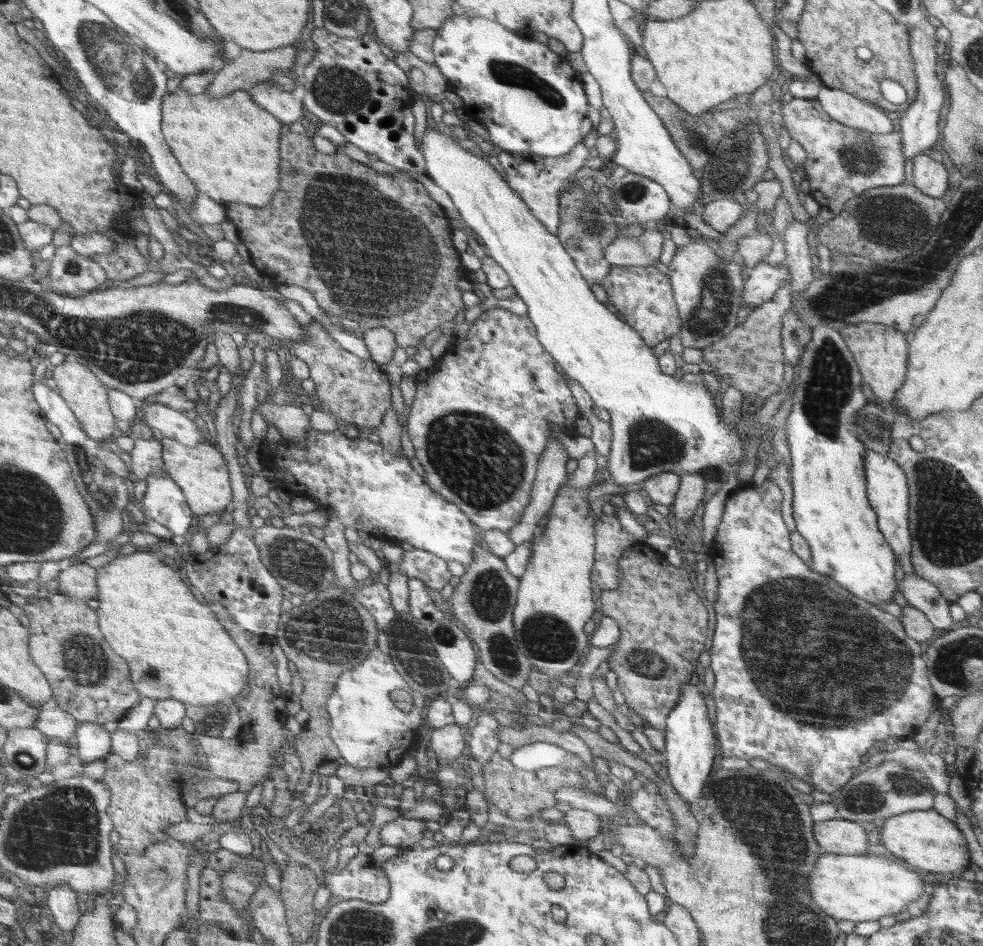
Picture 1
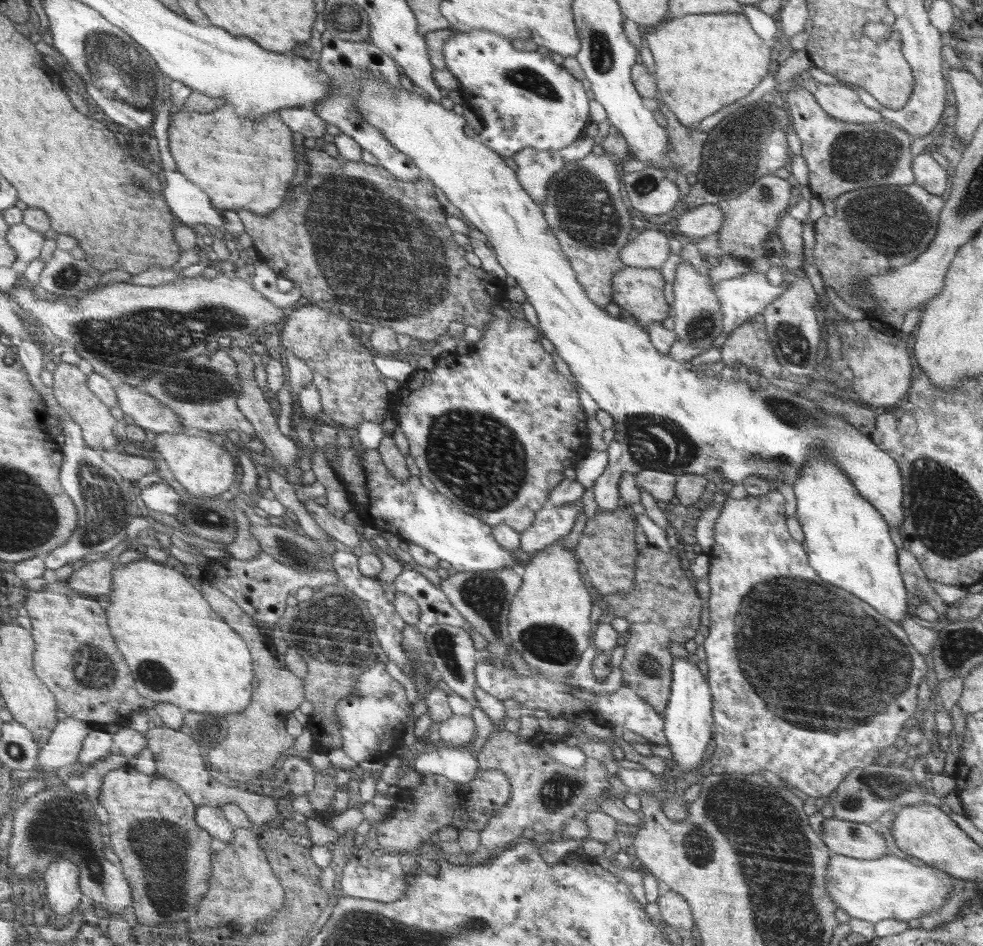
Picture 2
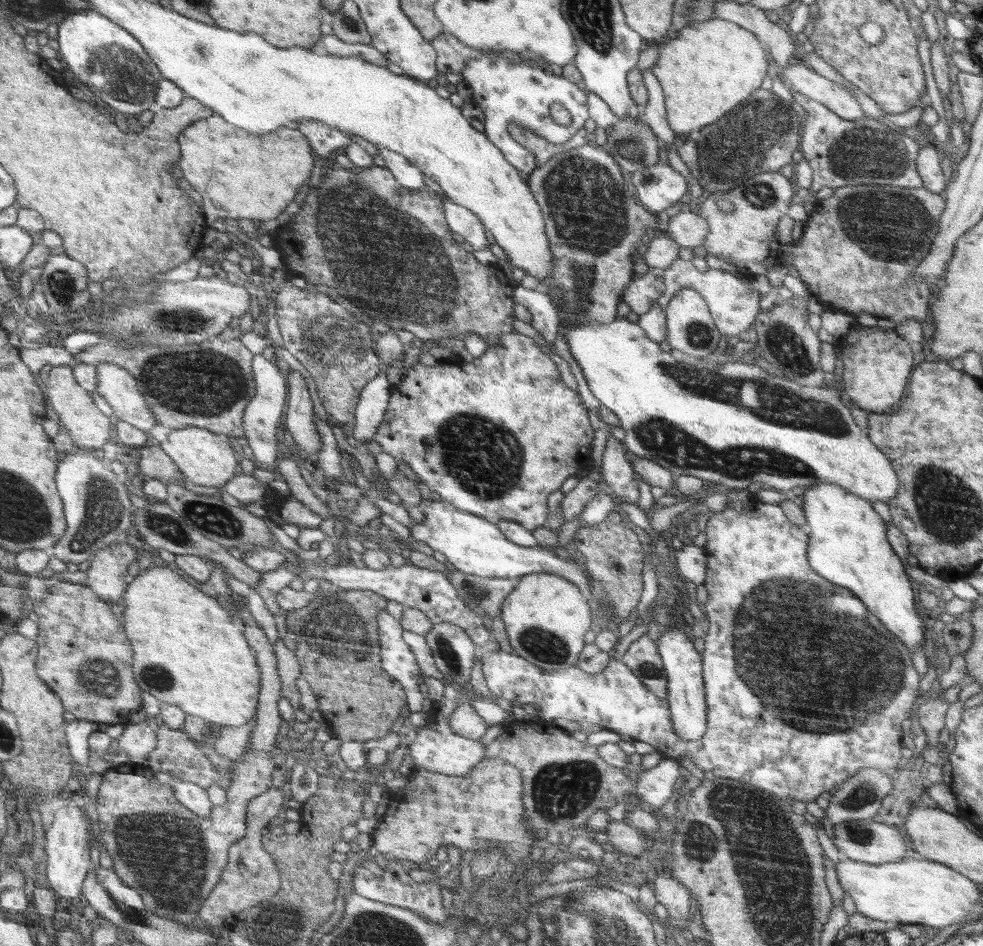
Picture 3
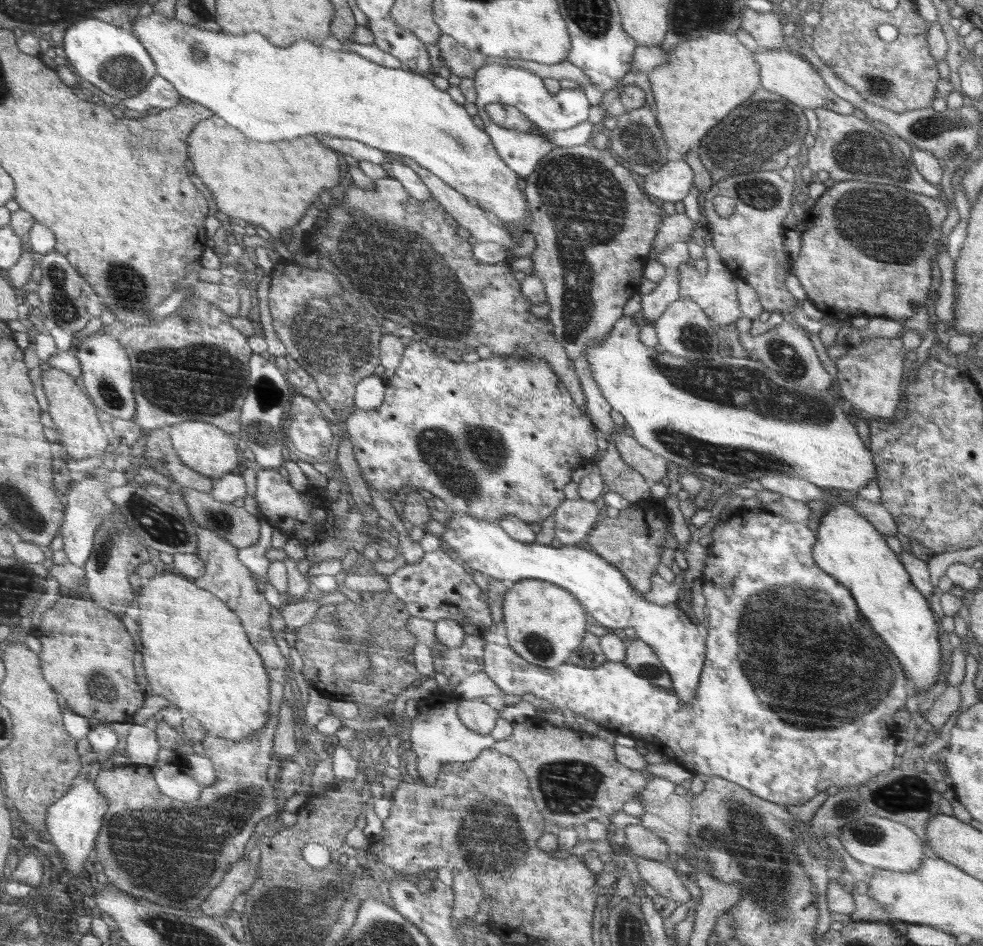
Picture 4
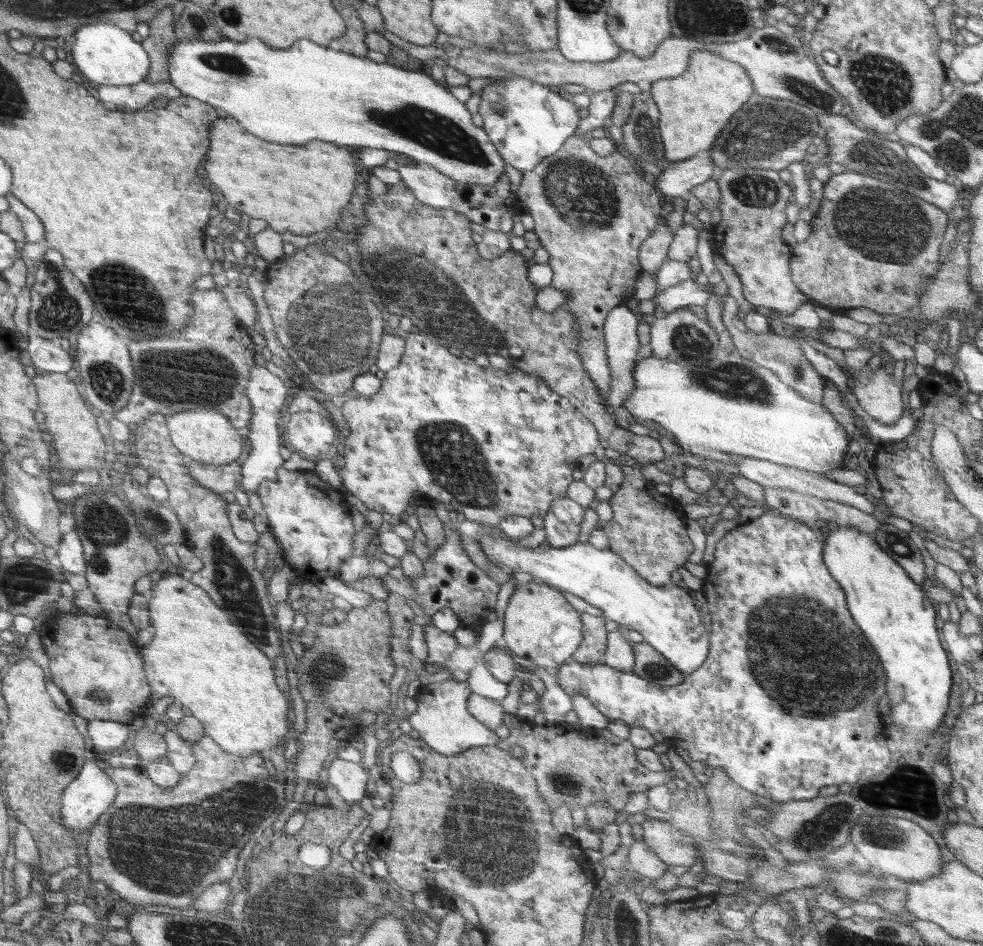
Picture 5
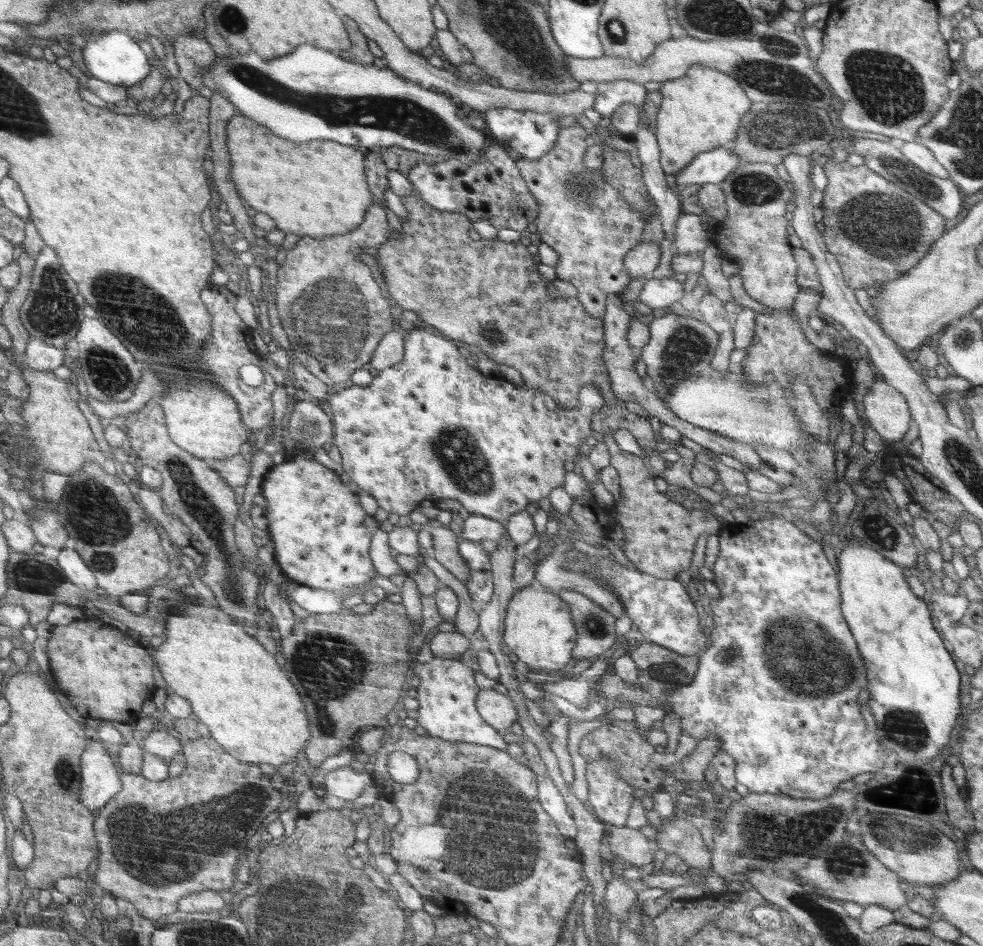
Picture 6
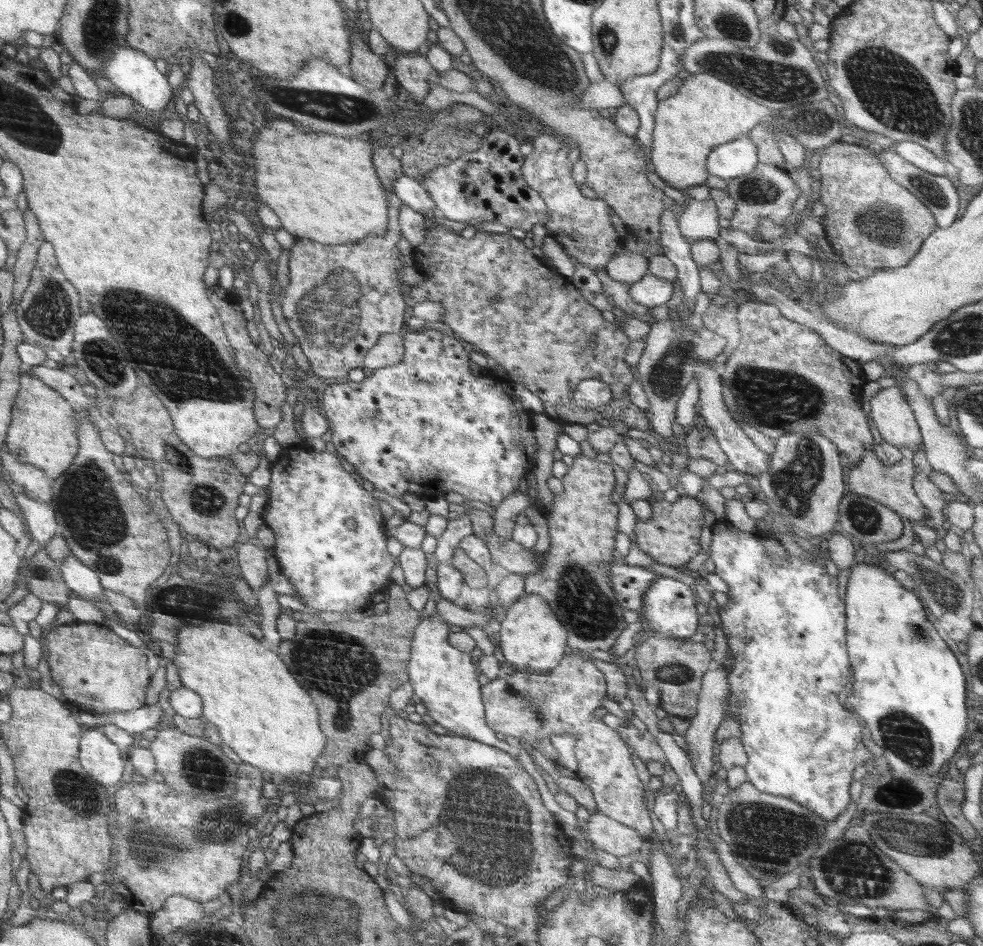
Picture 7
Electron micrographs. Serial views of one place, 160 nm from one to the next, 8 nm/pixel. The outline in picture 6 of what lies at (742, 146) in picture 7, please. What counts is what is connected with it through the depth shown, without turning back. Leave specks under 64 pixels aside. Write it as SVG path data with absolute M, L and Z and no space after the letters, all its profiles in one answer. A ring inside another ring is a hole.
M729 145L702 153L682 172L675 174L676 190L684 189L688 184L718 184L742 164L744 162L732 153Z

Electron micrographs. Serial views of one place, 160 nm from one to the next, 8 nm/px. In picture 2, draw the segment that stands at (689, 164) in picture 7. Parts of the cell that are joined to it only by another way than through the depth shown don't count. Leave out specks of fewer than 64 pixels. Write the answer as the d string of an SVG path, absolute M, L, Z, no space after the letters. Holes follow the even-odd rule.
M692 14L667 19L643 32L655 60L658 98L683 125L694 126L740 98L767 76L770 48L754 32L745 14Z

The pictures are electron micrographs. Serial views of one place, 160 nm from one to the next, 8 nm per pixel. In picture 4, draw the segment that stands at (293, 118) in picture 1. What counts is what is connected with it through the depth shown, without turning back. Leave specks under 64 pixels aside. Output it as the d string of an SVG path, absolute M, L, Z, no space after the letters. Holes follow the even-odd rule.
M322 135L318 137L320 137L321 143L325 144L328 149L338 150L338 152L351 156L358 161L367 160L374 164L398 161L393 159L392 156L387 157L387 153L384 153L384 151L378 150L378 148L372 148L372 146L368 146L359 140L340 138L332 135Z

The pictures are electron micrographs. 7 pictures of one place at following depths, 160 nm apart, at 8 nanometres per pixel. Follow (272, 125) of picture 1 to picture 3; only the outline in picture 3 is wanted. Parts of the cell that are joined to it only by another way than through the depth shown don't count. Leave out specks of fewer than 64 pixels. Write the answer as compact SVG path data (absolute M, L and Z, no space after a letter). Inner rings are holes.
M214 113L185 127L180 134L180 141L183 152L178 166L182 170L182 176L188 180L187 184L200 194L207 224L218 225L221 219L226 218L276 218L296 196L296 190L302 186L302 182L308 180L314 168L313 148L308 146L308 138L297 128L282 127L272 133L257 135L226 122L222 115Z

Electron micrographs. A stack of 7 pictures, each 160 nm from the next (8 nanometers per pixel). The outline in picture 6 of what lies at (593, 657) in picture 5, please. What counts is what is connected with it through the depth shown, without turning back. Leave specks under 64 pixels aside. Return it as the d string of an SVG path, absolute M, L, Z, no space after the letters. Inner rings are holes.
M561 590L556 594L569 606L575 626L576 644L572 656L576 660L592 660L592 656L604 654L616 640L616 617L581 592Z

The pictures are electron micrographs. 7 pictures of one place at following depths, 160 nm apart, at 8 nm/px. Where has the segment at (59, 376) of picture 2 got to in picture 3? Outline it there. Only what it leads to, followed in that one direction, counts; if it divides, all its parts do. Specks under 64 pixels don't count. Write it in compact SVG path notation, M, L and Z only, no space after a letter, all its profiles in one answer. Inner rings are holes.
M56 366L50 370L46 381L48 400L54 408L60 424L68 430L73 439L74 448L89 450L96 453L96 448L102 448L110 438L110 420L96 408L90 394L79 386L72 376L70 366Z

